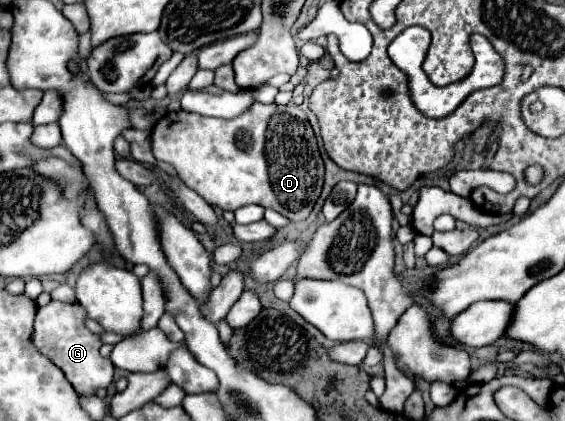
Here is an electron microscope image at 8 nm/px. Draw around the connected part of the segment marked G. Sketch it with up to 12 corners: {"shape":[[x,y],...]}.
{"shape":[[80,304],[38,308],[34,344],[80,394],[112,384],[114,364]]}

